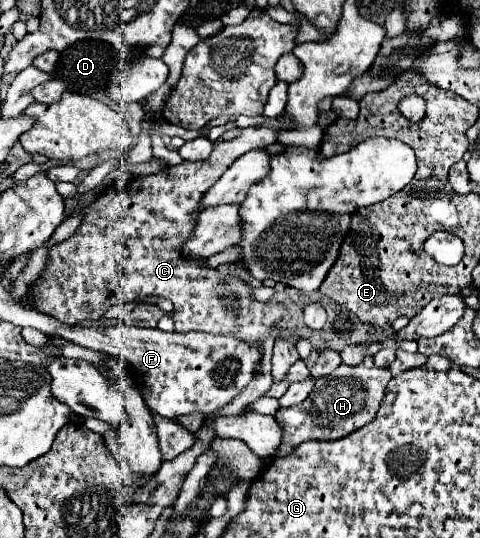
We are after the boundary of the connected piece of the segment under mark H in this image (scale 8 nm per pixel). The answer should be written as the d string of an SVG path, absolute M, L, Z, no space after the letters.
M348 367L344 375L330 375L324 379L316 379L316 387L304 403L288 409L278 409L276 419L282 425L284 439L274 457L278 455L284 457L306 439L342 439L350 431L370 423L376 417L378 405L390 379L392 375L388 369L376 369L376 367L372 371L366 371L366 367L356 369Z

